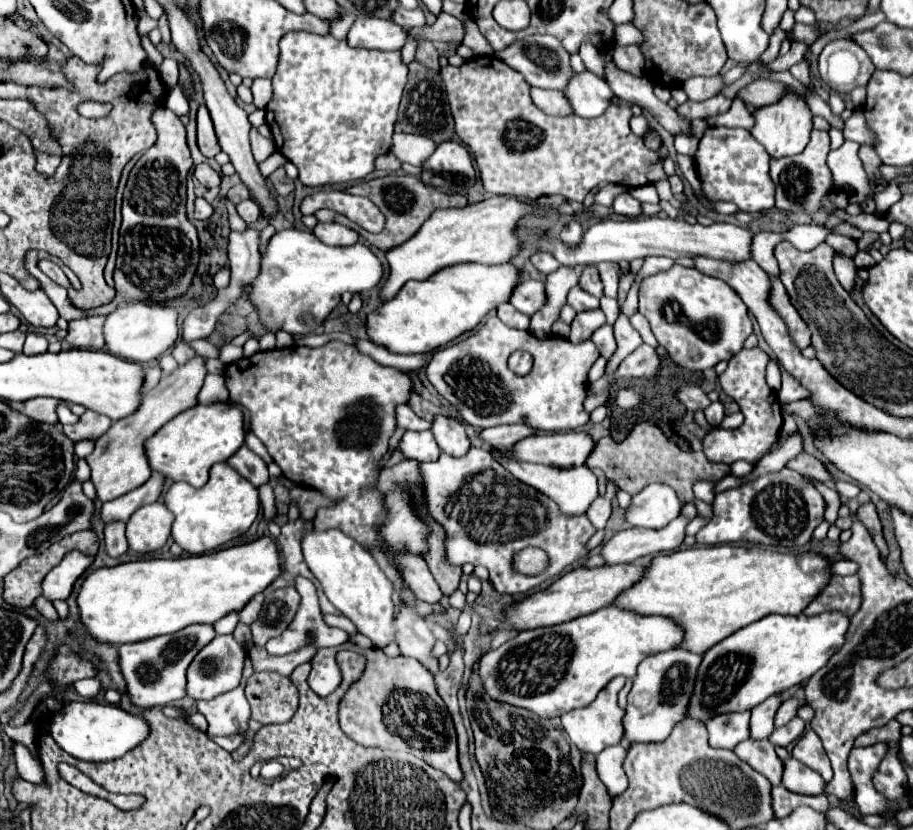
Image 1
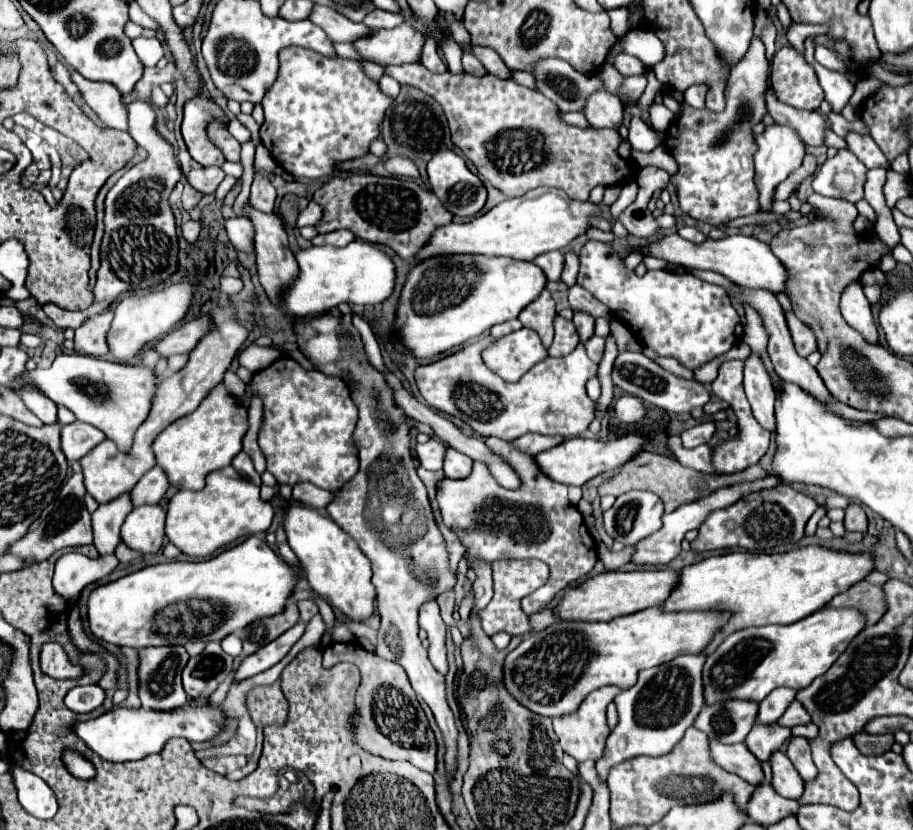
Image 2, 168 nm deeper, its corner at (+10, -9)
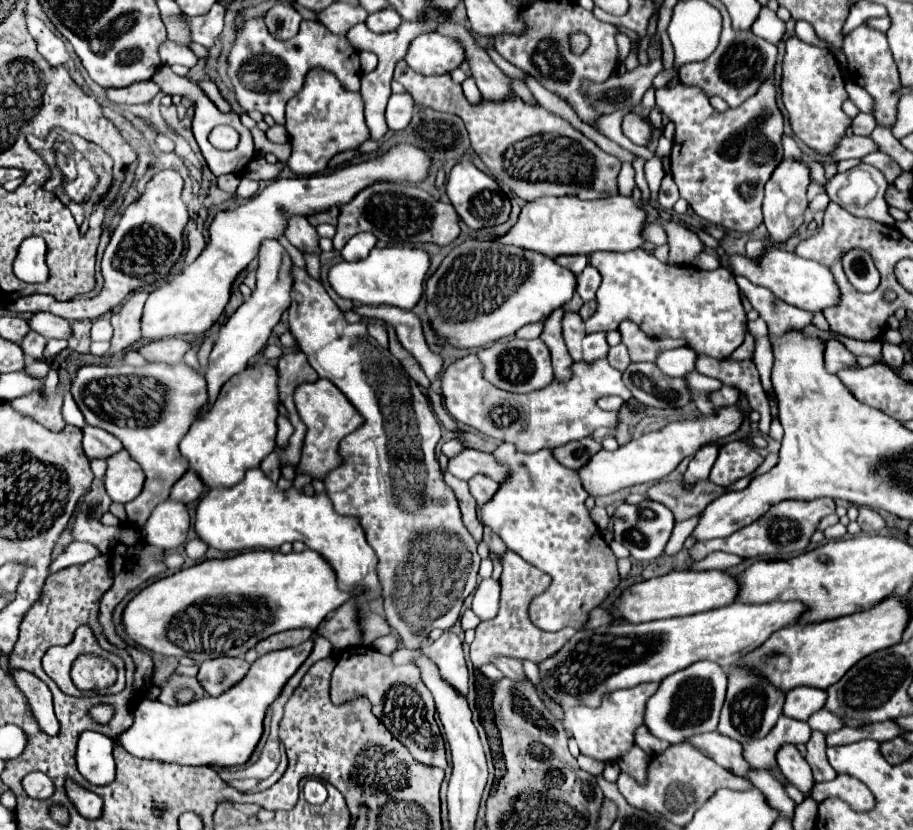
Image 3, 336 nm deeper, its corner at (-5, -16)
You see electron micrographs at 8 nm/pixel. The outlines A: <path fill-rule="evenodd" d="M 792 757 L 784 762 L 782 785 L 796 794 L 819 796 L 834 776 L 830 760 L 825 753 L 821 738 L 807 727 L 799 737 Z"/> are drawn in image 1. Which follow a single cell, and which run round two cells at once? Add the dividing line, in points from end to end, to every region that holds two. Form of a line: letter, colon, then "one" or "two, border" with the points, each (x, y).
A: two, border (791, 757), (795, 757), (813, 769), (826, 782)

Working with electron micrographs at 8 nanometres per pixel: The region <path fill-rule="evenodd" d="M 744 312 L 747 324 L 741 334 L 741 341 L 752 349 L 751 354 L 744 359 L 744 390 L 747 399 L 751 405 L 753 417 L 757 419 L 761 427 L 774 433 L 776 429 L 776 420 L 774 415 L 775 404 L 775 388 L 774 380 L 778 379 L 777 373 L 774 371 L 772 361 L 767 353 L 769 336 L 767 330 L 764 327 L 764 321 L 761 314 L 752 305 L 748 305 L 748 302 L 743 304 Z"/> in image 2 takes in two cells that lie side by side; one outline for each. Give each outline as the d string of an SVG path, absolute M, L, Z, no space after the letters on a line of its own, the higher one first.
M748 302L744 303L743 306L747 324L741 334L741 341L761 356L769 377L777 380L777 373L775 373L772 361L767 353L769 336L761 314L754 306L748 305Z
M753 351L744 359L744 390L752 408L753 417L761 427L774 433L776 429L774 380L769 377L761 356Z

